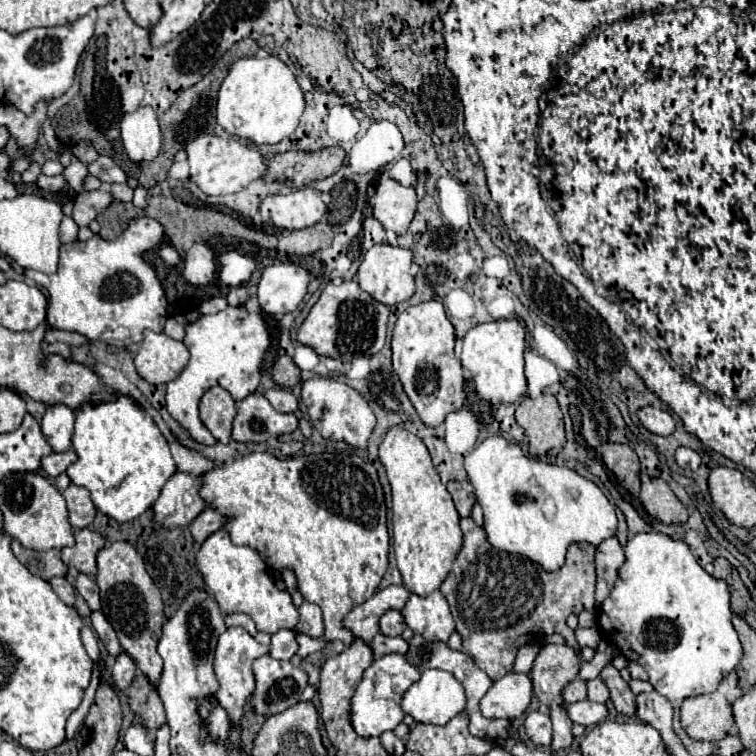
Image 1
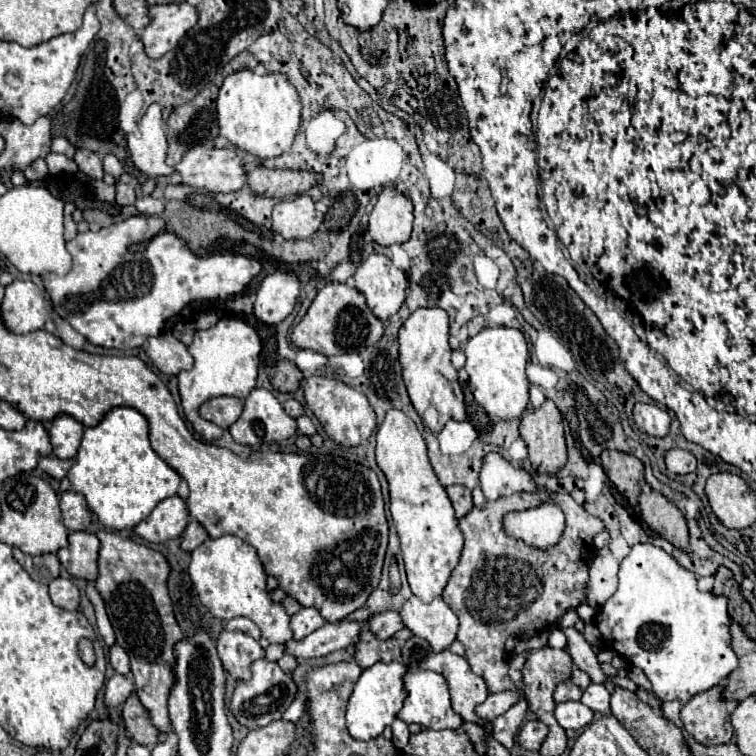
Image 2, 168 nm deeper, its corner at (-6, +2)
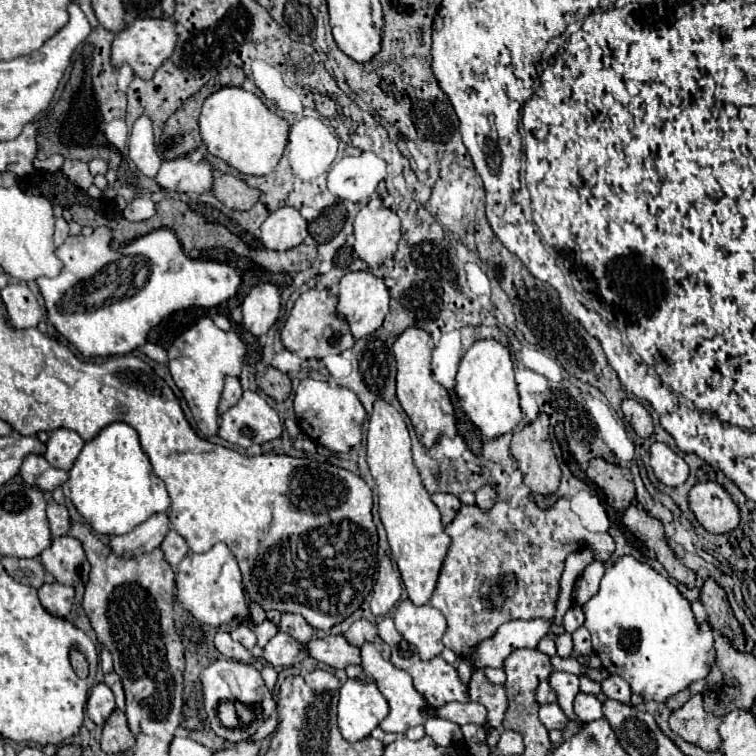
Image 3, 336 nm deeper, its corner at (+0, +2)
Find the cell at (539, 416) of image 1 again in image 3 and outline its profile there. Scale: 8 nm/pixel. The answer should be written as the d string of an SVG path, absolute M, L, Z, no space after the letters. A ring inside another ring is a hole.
M539 414L531 424L513 432L511 454L517 460L519 470L523 472L523 484L529 486L535 494L551 494L557 490L559 478L561 478L561 468L557 464L553 444L549 438L549 416L547 414Z

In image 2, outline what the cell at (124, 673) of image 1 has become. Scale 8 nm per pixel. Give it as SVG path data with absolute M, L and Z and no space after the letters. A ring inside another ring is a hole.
M113 674L105 686L105 706L115 708L127 700L127 696L133 692L131 678L123 678L121 674Z

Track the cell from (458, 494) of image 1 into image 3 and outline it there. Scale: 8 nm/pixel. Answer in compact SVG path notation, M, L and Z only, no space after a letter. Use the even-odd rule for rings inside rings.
M439 492L439 494L433 494L431 496L431 500L437 504L437 508L441 510L441 520L443 520L443 524L447 526L447 524L451 524L453 522L453 518L457 516L457 510L461 508L461 502L459 502L459 498L455 496L455 494L447 494L447 492Z

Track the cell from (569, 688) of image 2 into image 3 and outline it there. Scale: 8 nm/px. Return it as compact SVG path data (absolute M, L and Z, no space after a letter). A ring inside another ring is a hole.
M543 680L543 682L537 686L537 702L539 702L539 704L557 702L557 694L553 694L553 688L549 686L547 680Z

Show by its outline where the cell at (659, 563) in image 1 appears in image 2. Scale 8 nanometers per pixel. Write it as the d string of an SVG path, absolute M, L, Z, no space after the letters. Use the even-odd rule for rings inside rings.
M635 544L629 556L623 558L619 566L619 588L599 608L595 624L601 630L607 648L613 648L627 658L631 666L641 668L653 686L653 694L663 702L689 702L695 694L721 684L737 666L729 638L731 620L727 614L727 600L711 592L699 592L695 574L681 568L667 552L653 544Z

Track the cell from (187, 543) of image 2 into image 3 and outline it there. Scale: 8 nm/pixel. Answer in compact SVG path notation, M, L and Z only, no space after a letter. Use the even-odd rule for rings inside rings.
M171 528L169 534L165 536L163 544L161 544L161 550L165 552L167 562L175 568L175 566L183 560L183 556L189 552L189 546L187 546L185 538L181 538L181 534L177 534L177 532Z

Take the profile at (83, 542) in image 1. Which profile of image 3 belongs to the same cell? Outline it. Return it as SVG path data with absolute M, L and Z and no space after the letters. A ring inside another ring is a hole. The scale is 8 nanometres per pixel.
M73 536L53 538L53 544L41 552L41 562L57 582L67 586L85 584L91 570L81 542Z

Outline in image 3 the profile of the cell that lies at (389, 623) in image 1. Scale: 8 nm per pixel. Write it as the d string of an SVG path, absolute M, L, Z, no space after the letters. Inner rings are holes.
M357 620L349 628L349 632L345 634L345 638L353 646L359 646L361 648L365 642L375 642L375 638L377 638L377 626L373 622L369 622L369 620Z

